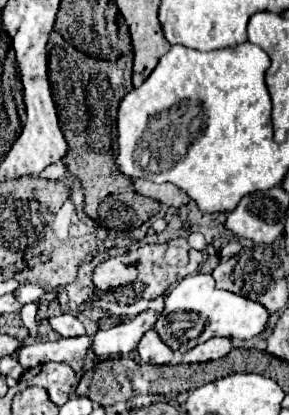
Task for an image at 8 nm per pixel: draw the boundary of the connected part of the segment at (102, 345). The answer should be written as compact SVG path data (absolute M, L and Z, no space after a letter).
M145 310L139 316L135 316L131 322L123 322L109 330L99 330L93 336L91 352L95 352L97 356L123 358L137 348L143 334L151 330L155 322L157 322L157 314L153 310Z

